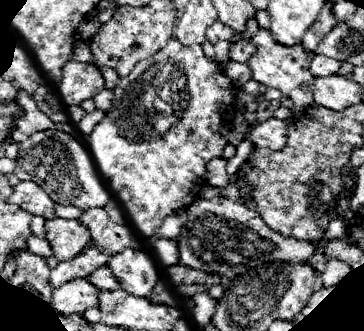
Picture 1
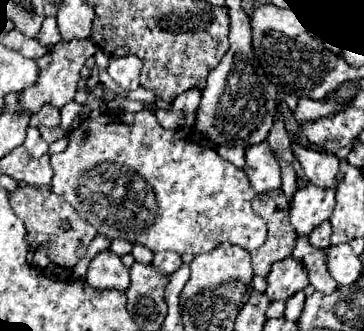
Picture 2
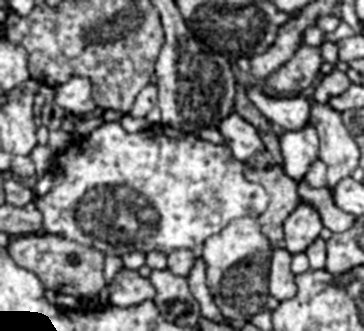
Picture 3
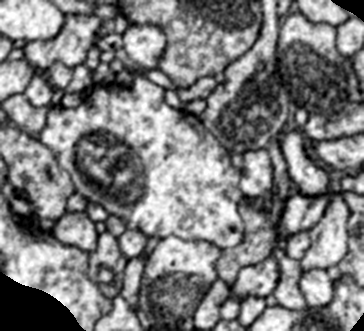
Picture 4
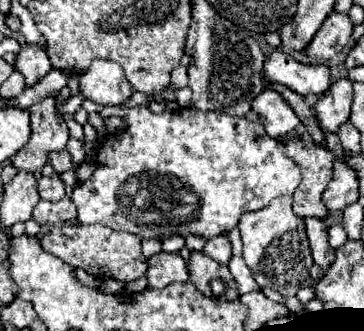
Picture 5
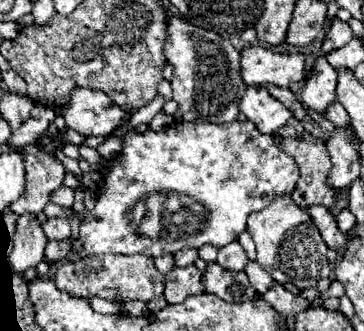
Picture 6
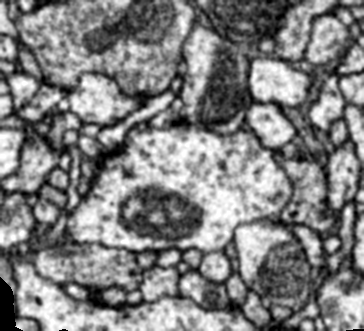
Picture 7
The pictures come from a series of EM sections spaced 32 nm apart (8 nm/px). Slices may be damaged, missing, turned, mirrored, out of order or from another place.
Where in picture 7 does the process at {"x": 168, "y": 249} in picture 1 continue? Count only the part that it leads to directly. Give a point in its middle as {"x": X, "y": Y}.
{"x": 274, "y": 131}

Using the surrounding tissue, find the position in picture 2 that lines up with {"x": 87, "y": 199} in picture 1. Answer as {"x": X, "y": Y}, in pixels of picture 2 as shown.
{"x": 242, "y": 267}

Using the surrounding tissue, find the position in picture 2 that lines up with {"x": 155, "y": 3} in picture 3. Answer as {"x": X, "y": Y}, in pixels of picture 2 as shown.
{"x": 232, "y": 14}

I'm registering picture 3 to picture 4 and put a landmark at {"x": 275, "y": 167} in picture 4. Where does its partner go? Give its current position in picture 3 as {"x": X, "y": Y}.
{"x": 253, "y": 121}

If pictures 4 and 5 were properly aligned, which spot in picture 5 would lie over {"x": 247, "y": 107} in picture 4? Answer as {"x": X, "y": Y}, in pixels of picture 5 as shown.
{"x": 224, "y": 67}

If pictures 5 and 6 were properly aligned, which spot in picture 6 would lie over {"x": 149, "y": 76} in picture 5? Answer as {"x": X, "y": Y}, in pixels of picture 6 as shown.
{"x": 132, "y": 97}

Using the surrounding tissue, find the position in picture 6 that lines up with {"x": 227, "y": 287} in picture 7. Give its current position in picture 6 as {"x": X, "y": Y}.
{"x": 248, "y": 277}

